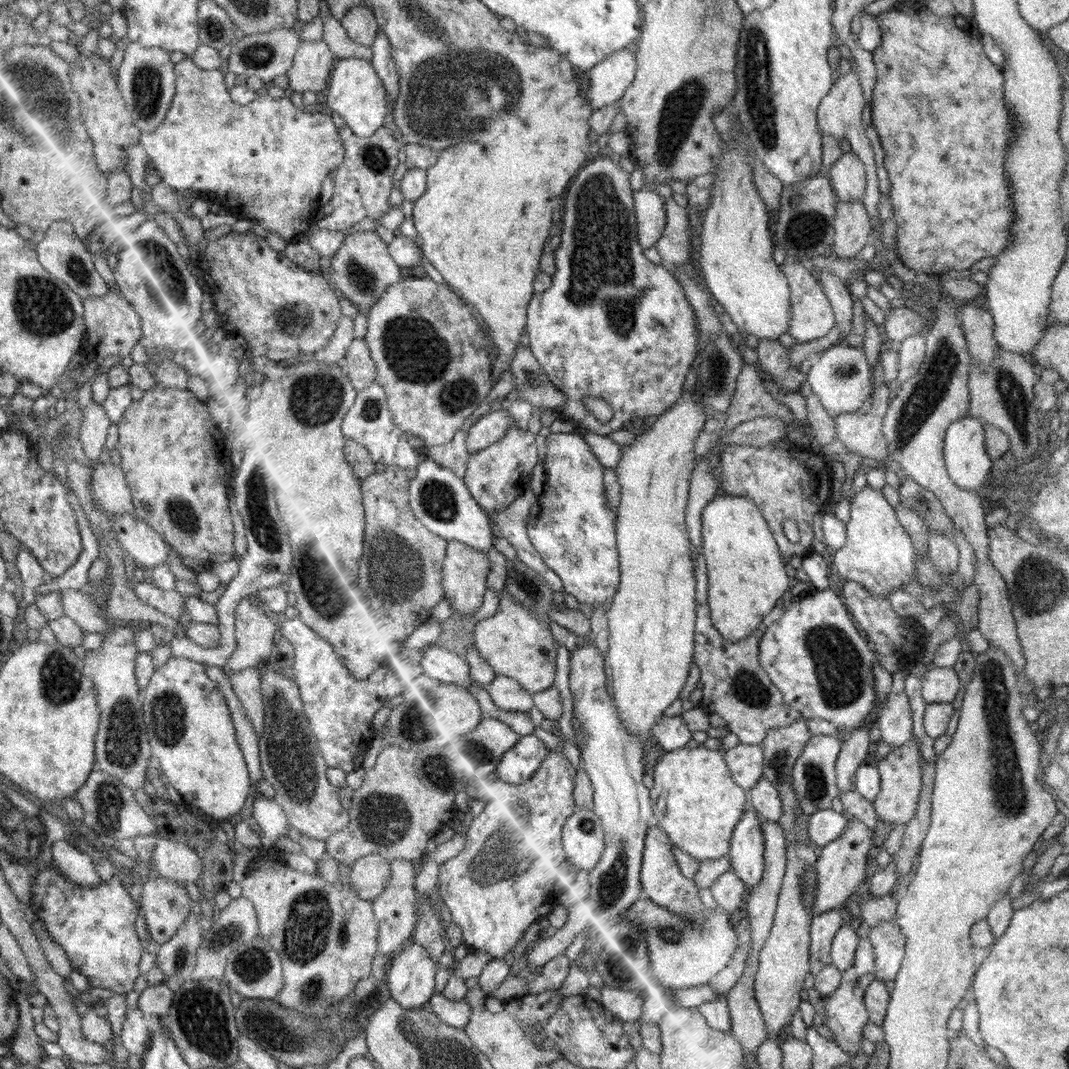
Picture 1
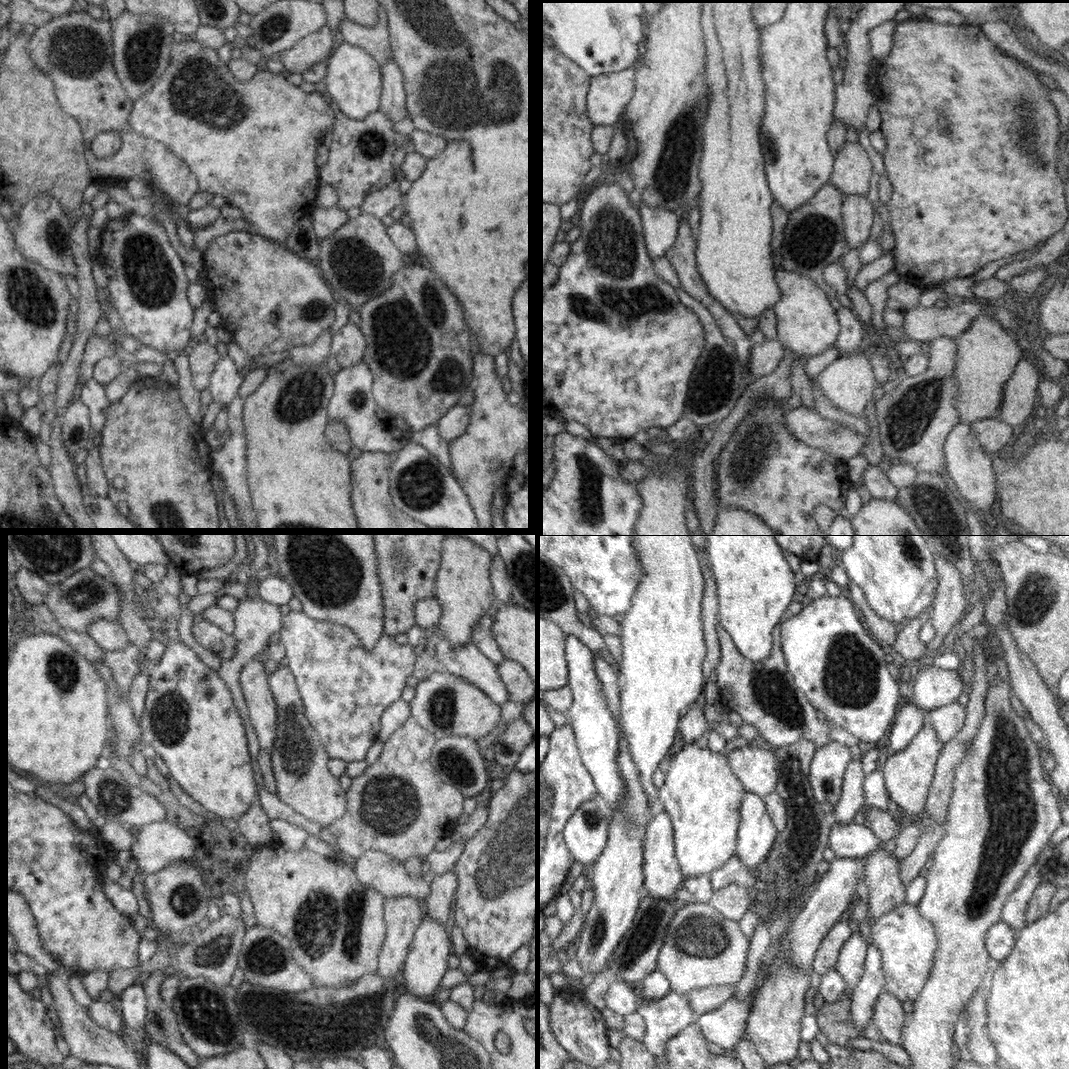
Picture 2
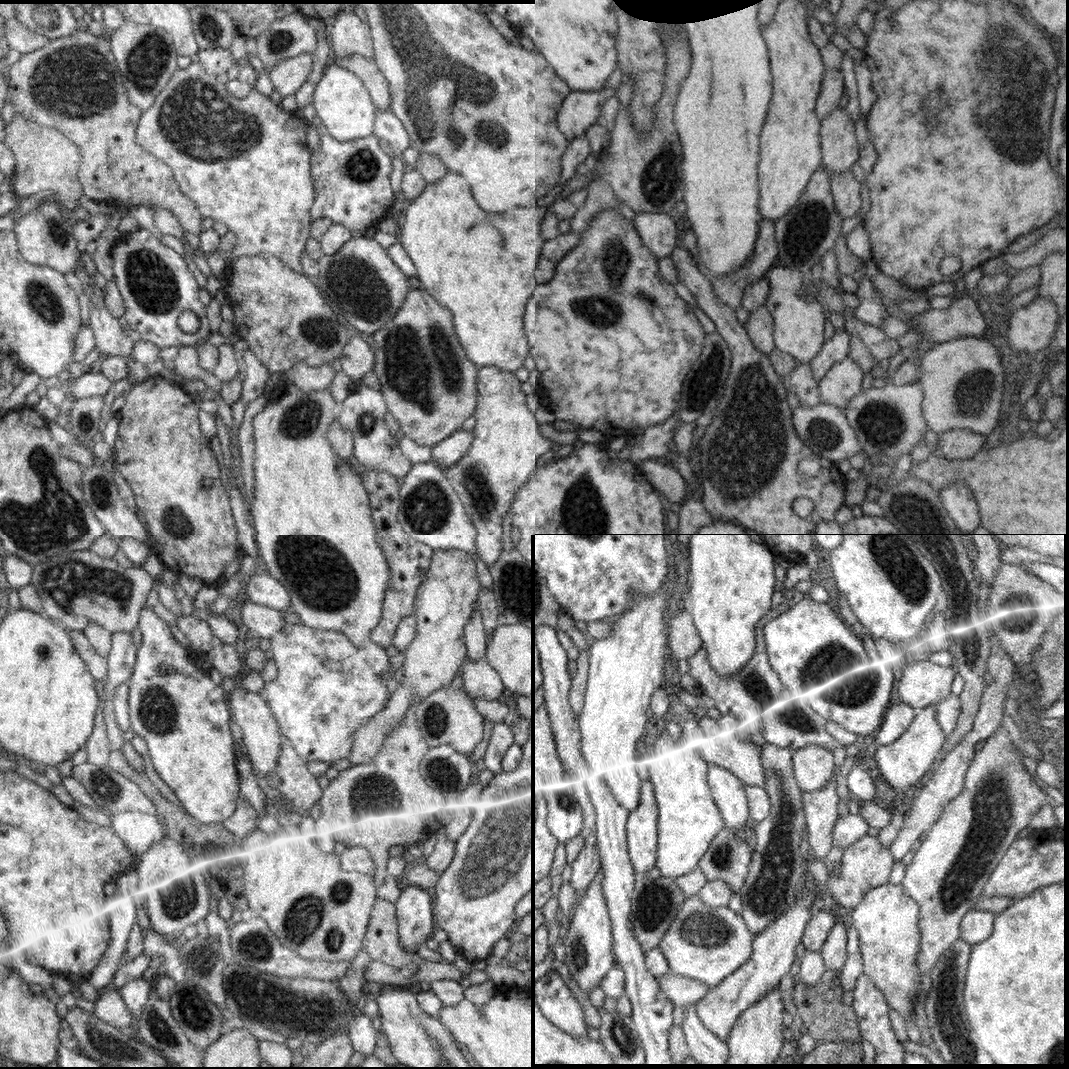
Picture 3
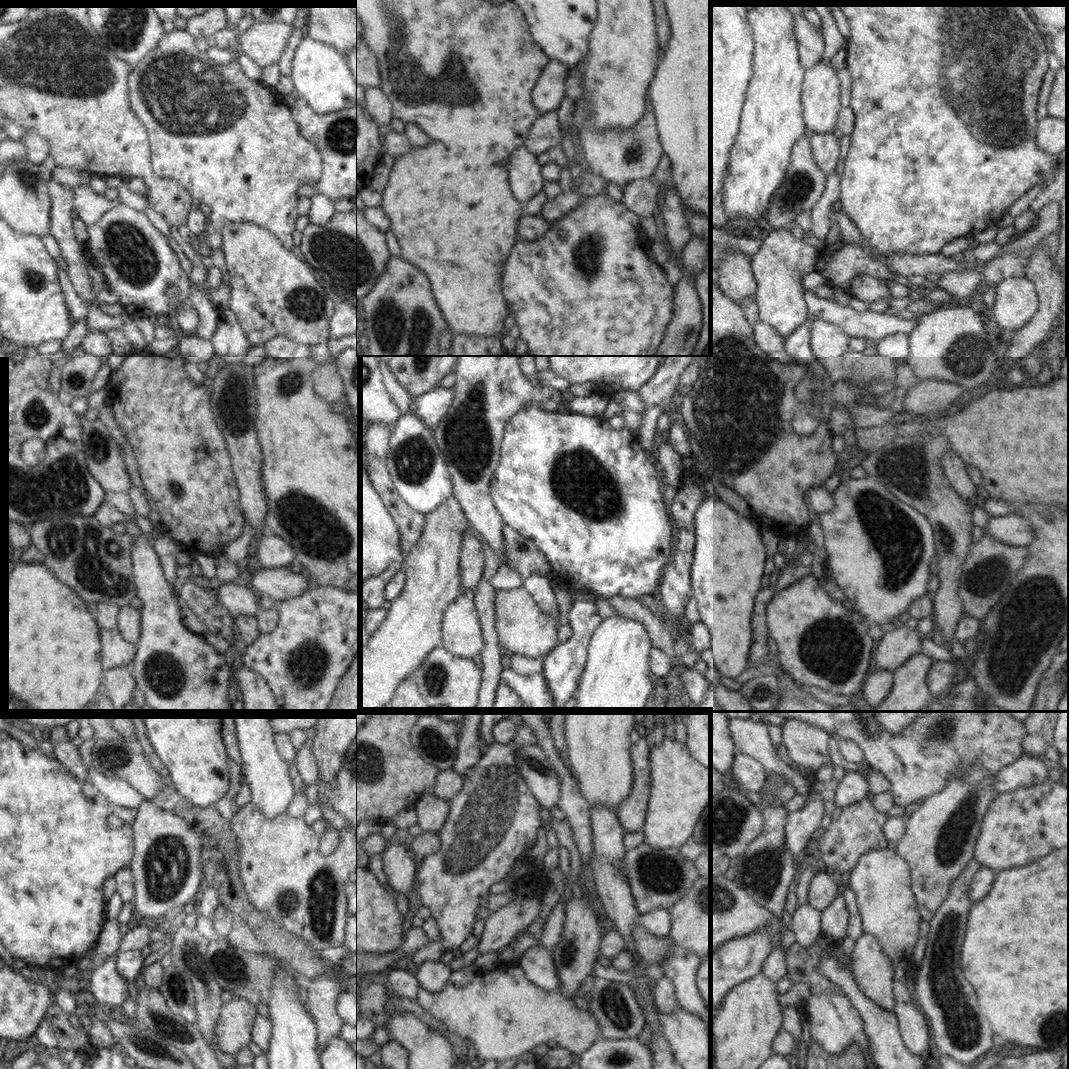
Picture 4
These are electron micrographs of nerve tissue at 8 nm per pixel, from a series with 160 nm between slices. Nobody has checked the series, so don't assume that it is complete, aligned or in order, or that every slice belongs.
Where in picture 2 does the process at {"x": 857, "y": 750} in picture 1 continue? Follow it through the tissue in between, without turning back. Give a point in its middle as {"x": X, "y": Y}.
{"x": 853, "y": 799}

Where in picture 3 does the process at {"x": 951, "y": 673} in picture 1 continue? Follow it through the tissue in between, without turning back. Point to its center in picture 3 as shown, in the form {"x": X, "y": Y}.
{"x": 926, "y": 684}

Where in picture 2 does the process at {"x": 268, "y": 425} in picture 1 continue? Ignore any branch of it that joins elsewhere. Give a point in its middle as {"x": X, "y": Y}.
{"x": 301, "y": 492}

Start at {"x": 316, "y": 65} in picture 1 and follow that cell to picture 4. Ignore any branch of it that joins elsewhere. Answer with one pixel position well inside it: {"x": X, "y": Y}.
{"x": 264, "y": 42}

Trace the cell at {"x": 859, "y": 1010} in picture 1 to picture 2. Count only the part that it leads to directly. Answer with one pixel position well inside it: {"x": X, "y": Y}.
{"x": 864, "y": 993}

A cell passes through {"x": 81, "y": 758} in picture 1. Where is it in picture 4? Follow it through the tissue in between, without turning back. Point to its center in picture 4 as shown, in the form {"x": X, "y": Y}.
{"x": 47, "y": 643}

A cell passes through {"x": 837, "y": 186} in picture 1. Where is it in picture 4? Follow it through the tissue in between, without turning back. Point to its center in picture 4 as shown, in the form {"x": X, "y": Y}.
{"x": 821, "y": 98}

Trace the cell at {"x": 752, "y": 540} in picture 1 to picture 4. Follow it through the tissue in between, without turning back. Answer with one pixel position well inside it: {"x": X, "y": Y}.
{"x": 724, "y": 565}

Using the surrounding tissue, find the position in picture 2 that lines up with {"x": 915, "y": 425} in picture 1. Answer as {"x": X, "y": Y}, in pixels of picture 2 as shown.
{"x": 921, "y": 425}

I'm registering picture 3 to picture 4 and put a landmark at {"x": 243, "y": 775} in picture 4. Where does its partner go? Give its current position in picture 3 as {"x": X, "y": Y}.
{"x": 251, "y": 799}

